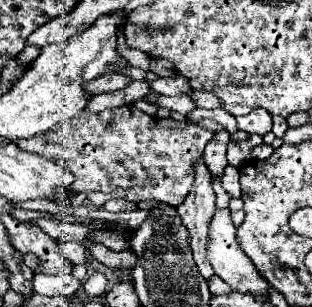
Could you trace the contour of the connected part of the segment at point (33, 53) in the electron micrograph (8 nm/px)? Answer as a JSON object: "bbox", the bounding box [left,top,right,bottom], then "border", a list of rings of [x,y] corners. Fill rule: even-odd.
{"bbox":[17,46,41,66],"border":[[[26,46],[24,50],[17,56],[18,63],[20,63],[20,65],[26,66],[32,64],[34,60],[38,57],[40,52],[41,49],[39,47]]]}

